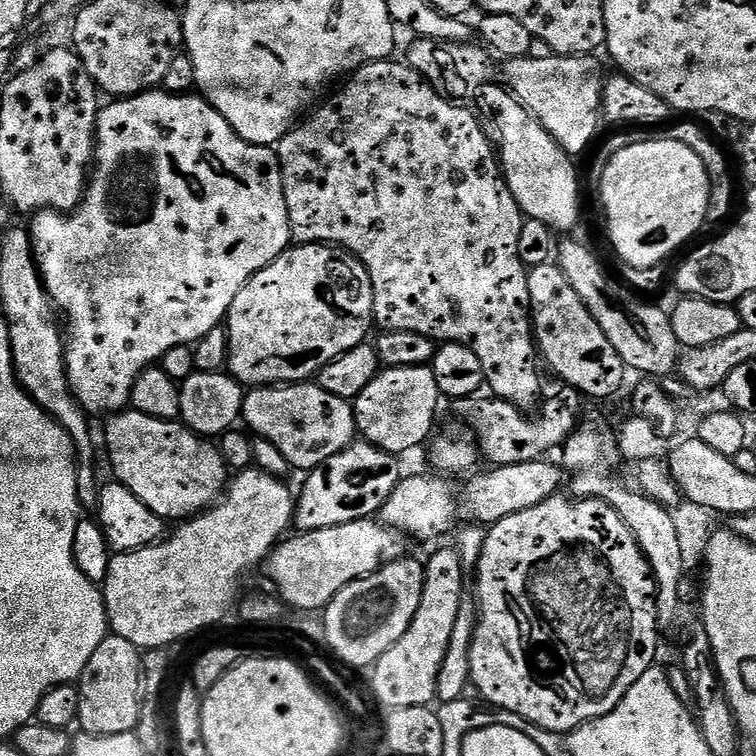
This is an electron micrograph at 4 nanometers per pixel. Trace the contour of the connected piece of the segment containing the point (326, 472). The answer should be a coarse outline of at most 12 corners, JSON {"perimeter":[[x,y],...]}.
{"perimeter":[[367,442],[305,475],[300,532],[375,517],[400,482]]}

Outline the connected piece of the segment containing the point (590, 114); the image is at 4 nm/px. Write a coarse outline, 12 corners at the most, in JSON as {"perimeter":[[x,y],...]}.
{"perimeter":[[595,55],[507,61],[511,91],[573,158],[602,125]]}

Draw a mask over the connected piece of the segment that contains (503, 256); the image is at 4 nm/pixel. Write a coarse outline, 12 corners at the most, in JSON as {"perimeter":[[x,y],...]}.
{"perimeter":[[364,64],[278,145],[374,324],[541,403],[526,217],[479,118]]}

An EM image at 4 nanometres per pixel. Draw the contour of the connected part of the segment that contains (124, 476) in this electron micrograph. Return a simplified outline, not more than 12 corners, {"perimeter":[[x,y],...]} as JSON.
{"perimeter":[[121,410],[113,477],[154,514],[211,508],[230,469],[183,423]]}

